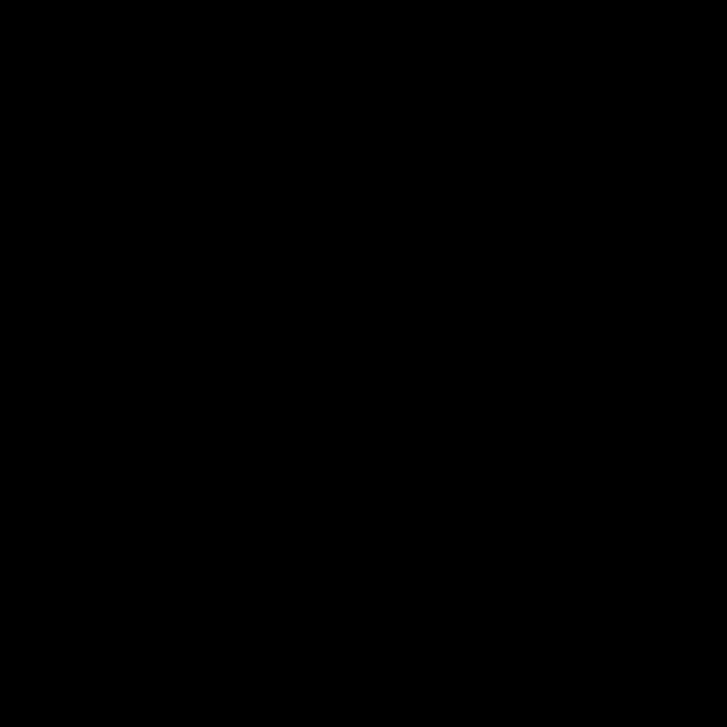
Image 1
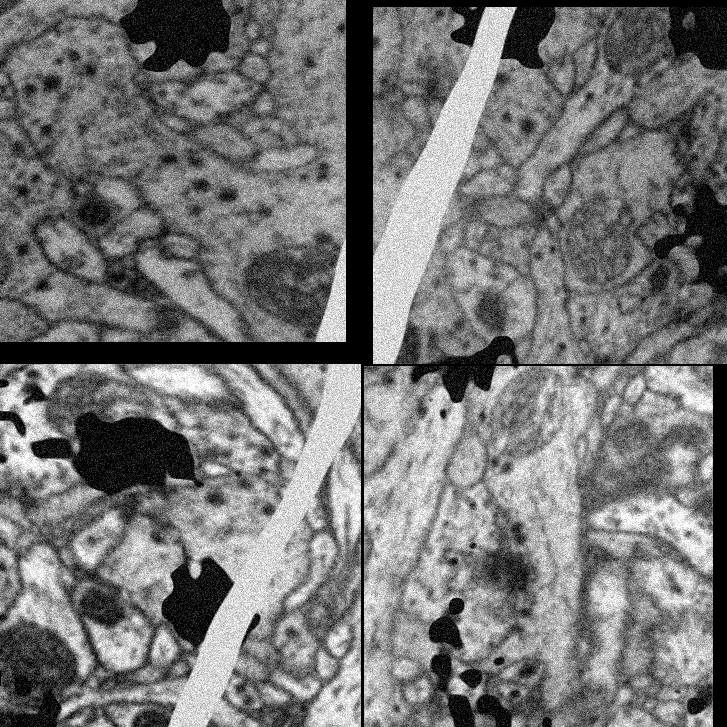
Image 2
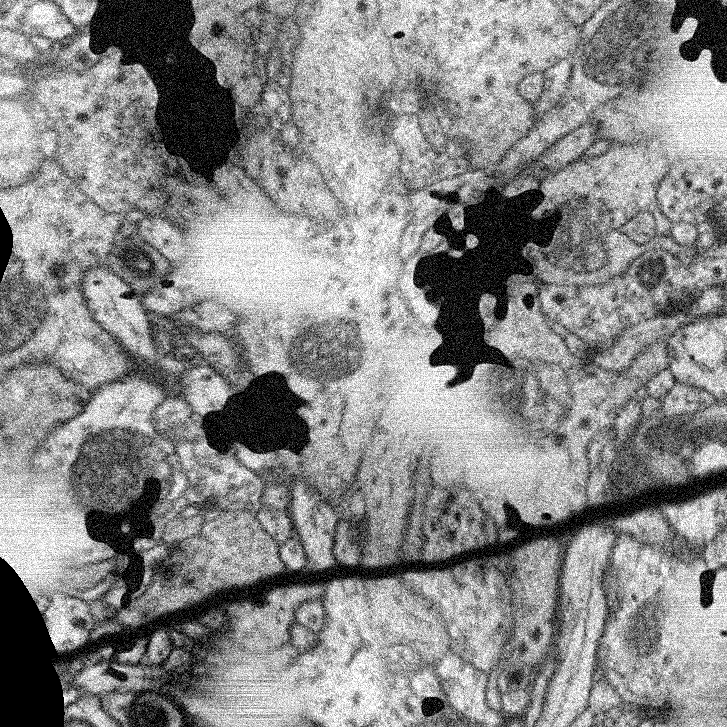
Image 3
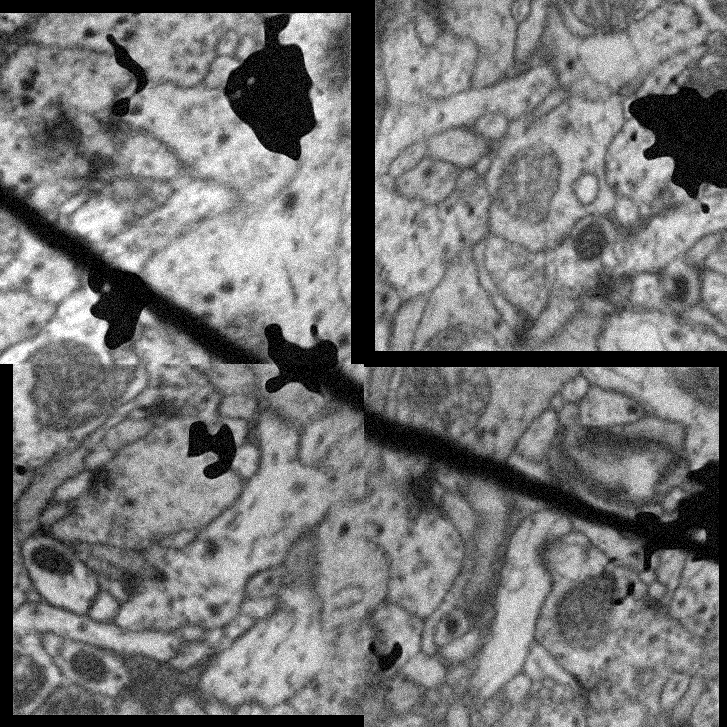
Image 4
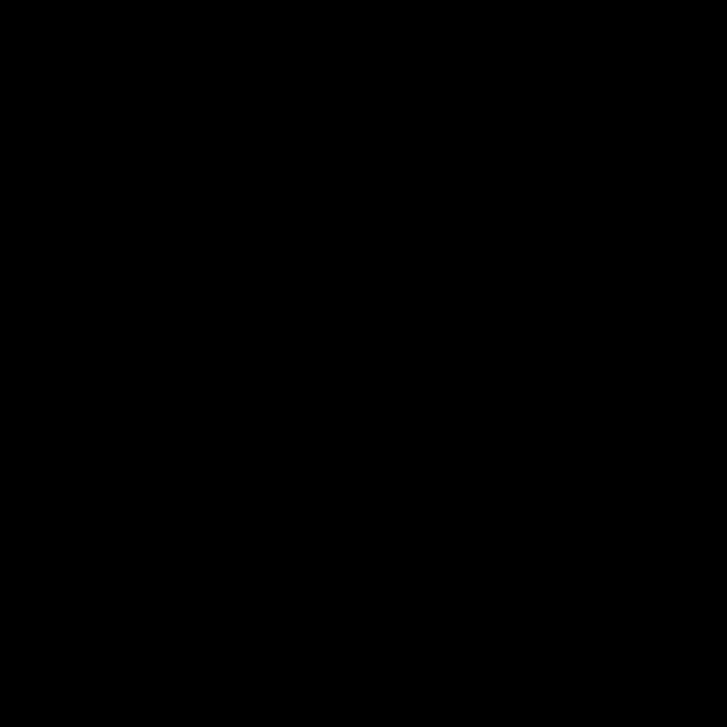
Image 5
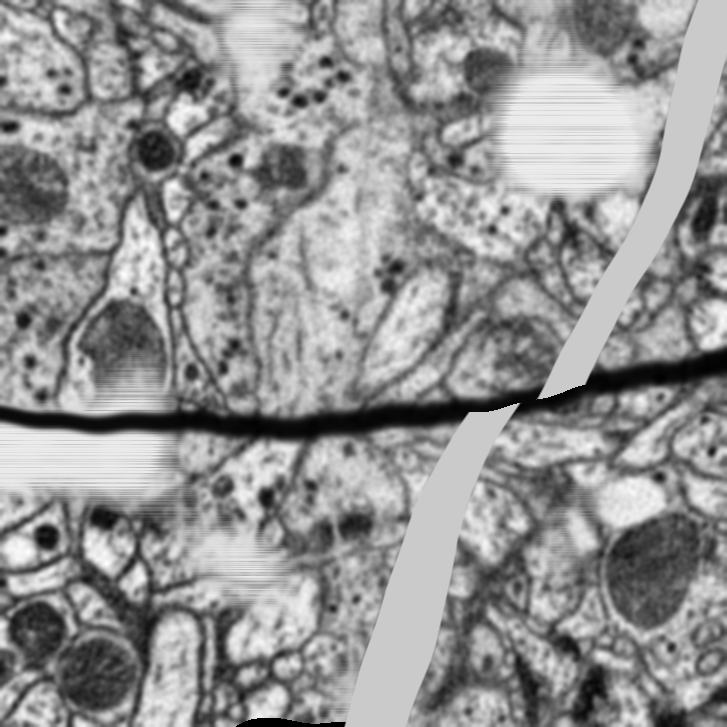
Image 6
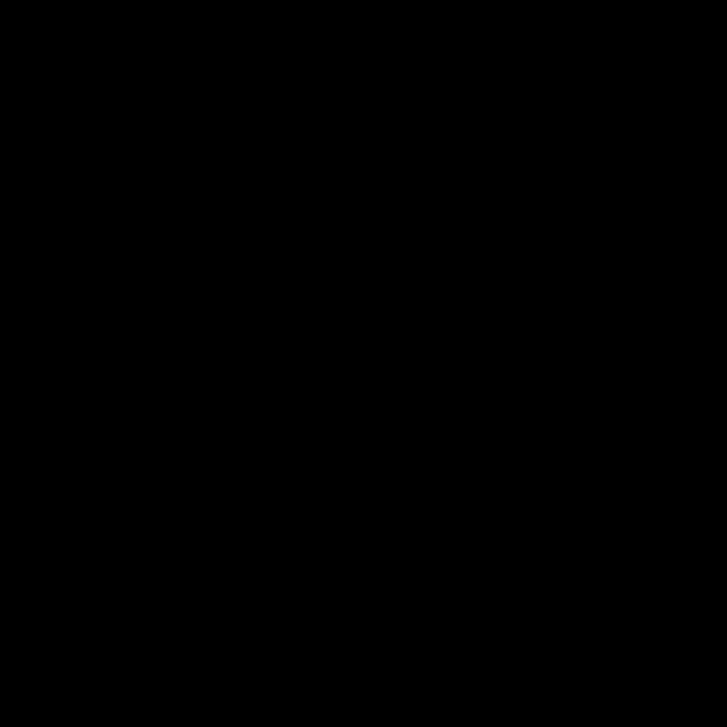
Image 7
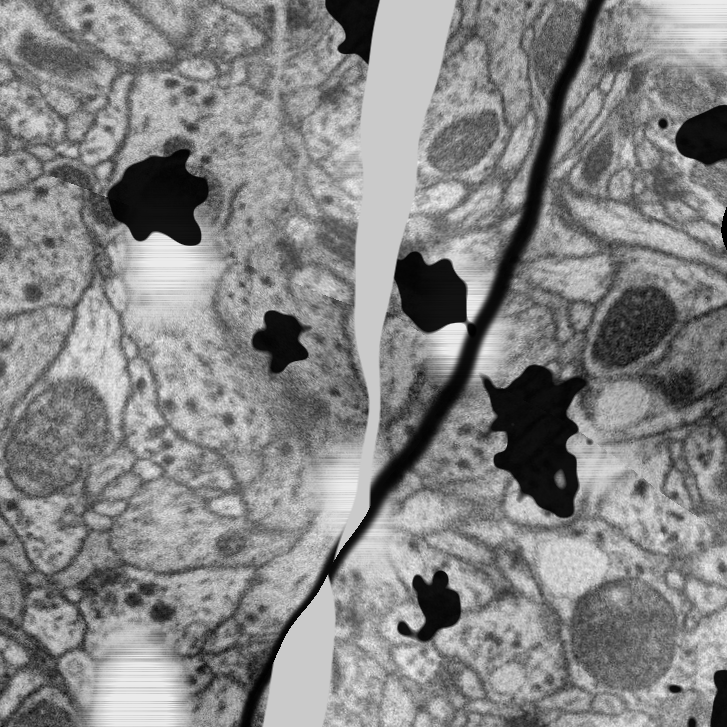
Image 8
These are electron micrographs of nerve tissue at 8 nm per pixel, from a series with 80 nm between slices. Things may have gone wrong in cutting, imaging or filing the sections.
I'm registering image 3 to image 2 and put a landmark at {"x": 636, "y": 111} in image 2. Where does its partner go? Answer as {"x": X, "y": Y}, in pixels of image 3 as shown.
{"x": 614, "y": 121}

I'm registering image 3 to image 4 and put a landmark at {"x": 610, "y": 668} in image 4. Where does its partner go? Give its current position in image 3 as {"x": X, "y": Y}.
{"x": 673, "y": 694}

